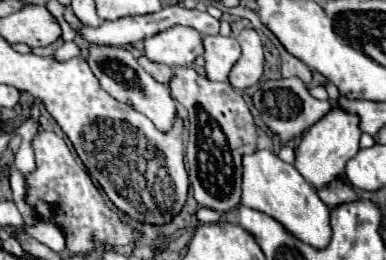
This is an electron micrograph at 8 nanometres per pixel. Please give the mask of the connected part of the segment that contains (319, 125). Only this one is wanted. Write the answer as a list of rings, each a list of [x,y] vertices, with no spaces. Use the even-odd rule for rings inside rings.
[[[333,107],[303,137],[295,159],[297,171],[301,171],[301,175],[305,175],[305,179],[309,179],[309,183],[313,183],[313,187],[317,189],[327,185],[331,179],[337,179],[345,171],[347,161],[359,151],[359,137],[361,137],[359,117],[347,113],[341,107]]]

